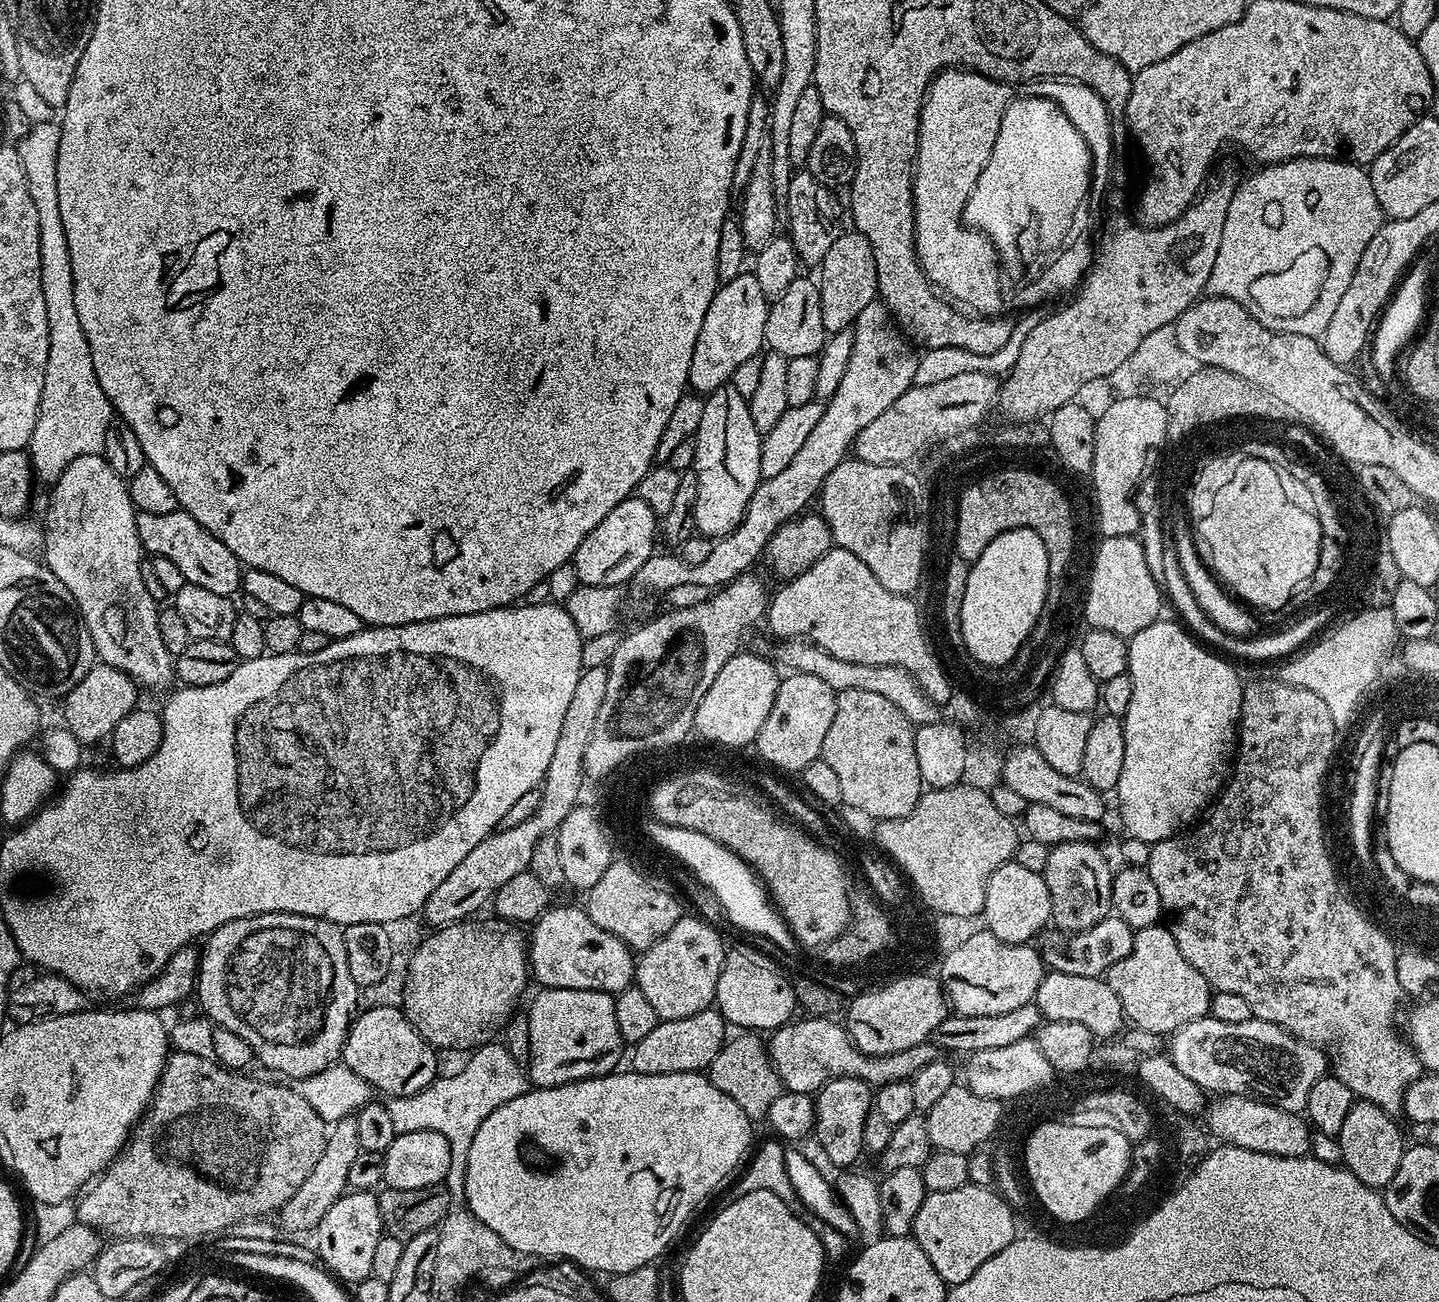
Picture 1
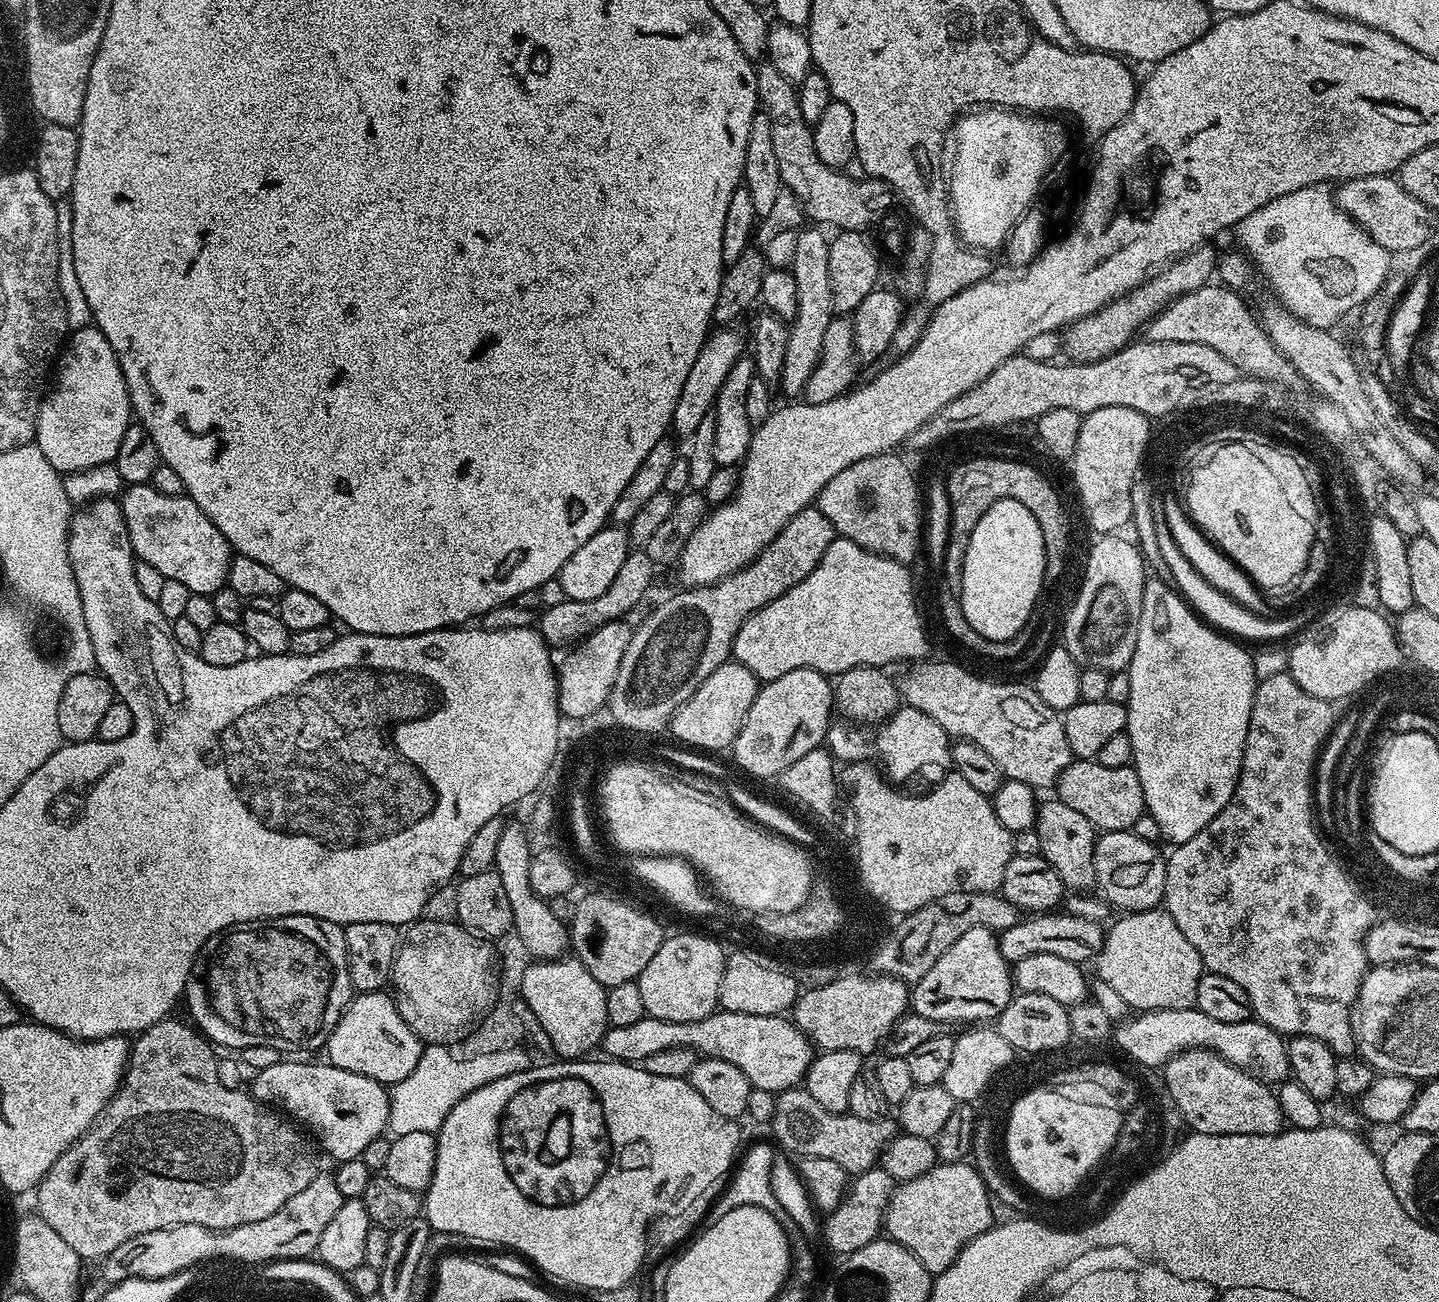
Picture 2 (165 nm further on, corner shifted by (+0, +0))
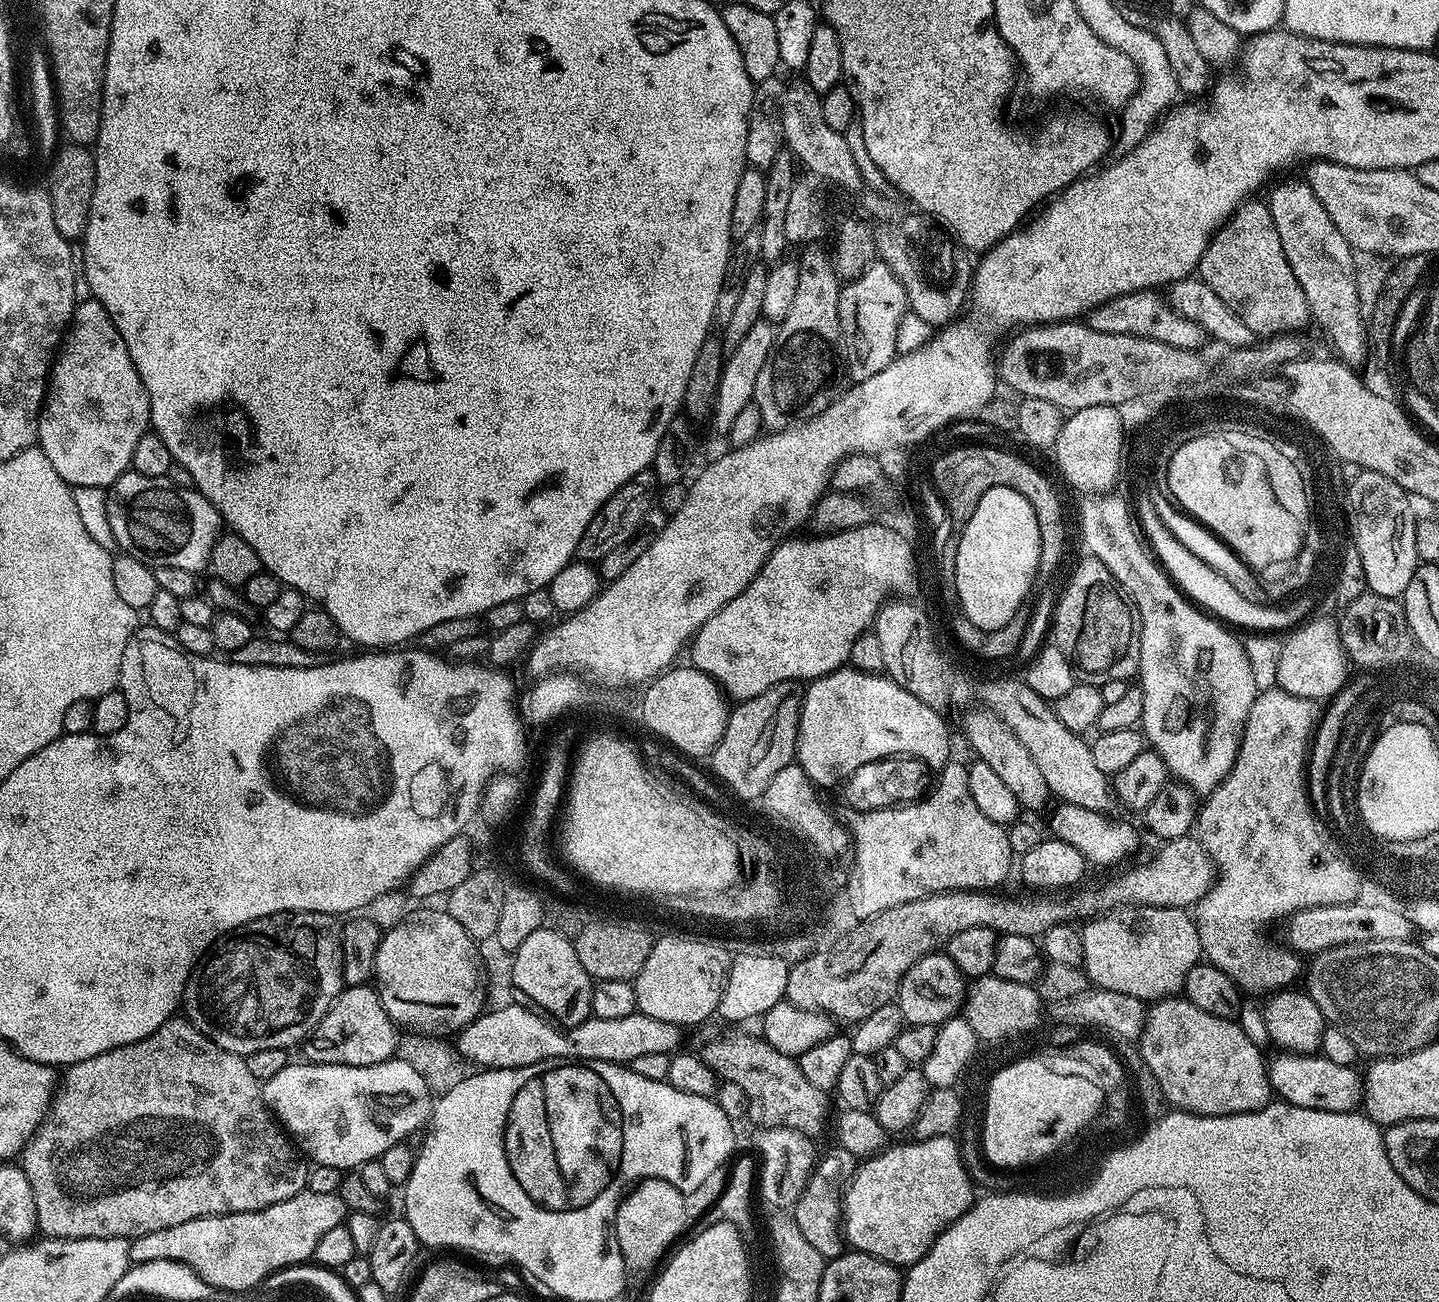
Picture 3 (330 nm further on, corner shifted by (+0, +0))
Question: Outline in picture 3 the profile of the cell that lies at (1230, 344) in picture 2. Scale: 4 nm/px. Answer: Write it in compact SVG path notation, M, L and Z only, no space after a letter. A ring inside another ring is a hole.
M1156 290L1131 292L1122 294L1110 302L1092 309L1086 323L1089 328L1102 330L1106 334L1126 334L1138 338L1150 338L1154 342L1162 342L1166 346L1176 346L1188 350L1189 345L1200 343L1200 332L1204 328L1198 322L1191 321L1177 312L1171 303Z

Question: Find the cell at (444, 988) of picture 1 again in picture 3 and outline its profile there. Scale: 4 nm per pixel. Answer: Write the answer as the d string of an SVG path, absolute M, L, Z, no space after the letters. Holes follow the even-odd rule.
M424 906L421 912L412 912L405 920L400 920L392 929L380 937L376 955L374 987L380 993L382 1006L391 1020L397 1025L406 1027L416 1034L448 1038L459 1033L477 1016L485 1011L485 996L488 990L486 971L480 960L480 949L477 941L472 939L452 915L446 910Z

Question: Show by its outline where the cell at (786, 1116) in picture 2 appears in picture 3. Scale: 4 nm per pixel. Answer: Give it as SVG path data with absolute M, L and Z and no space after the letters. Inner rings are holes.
M759 1035L720 1036L702 1051L702 1059L721 1081L742 1086L748 1103L748 1120L761 1129L789 1128L819 1138L828 1124L828 1096L823 1088L806 1082L799 1059L774 1050Z

